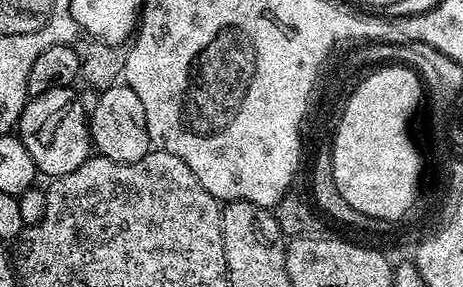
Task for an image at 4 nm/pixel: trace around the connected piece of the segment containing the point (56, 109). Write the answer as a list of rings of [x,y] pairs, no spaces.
[[[59,87],[50,89],[50,93],[31,96],[20,114],[18,134],[22,145],[26,145],[26,153],[34,157],[41,176],[74,173],[94,151],[89,116],[84,113],[79,94],[72,87]]]

